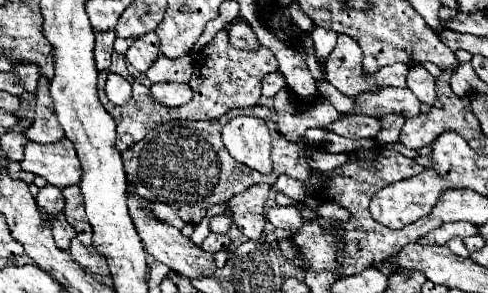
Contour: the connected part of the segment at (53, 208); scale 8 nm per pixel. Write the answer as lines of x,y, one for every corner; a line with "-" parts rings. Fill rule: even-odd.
46,185
36,195
36,205
42,211
42,215
50,221
54,215
58,215
64,209
64,197
62,197
60,189
56,189
52,185

